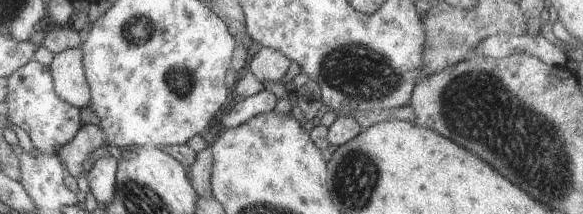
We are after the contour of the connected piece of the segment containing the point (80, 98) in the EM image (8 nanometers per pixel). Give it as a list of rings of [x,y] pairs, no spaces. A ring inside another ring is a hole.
[[[80,47],[56,53],[50,65],[50,72],[55,93],[64,102],[80,109],[90,105],[90,87]]]

